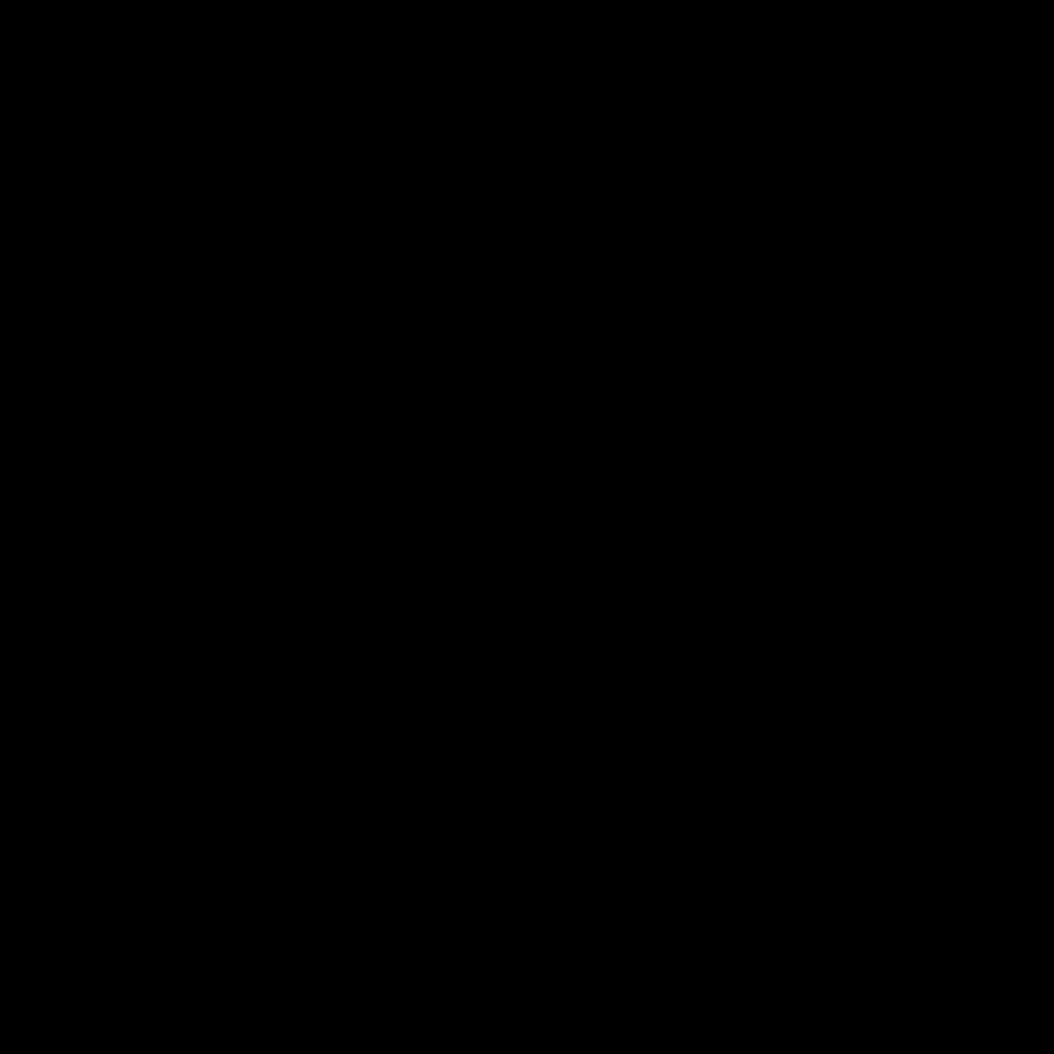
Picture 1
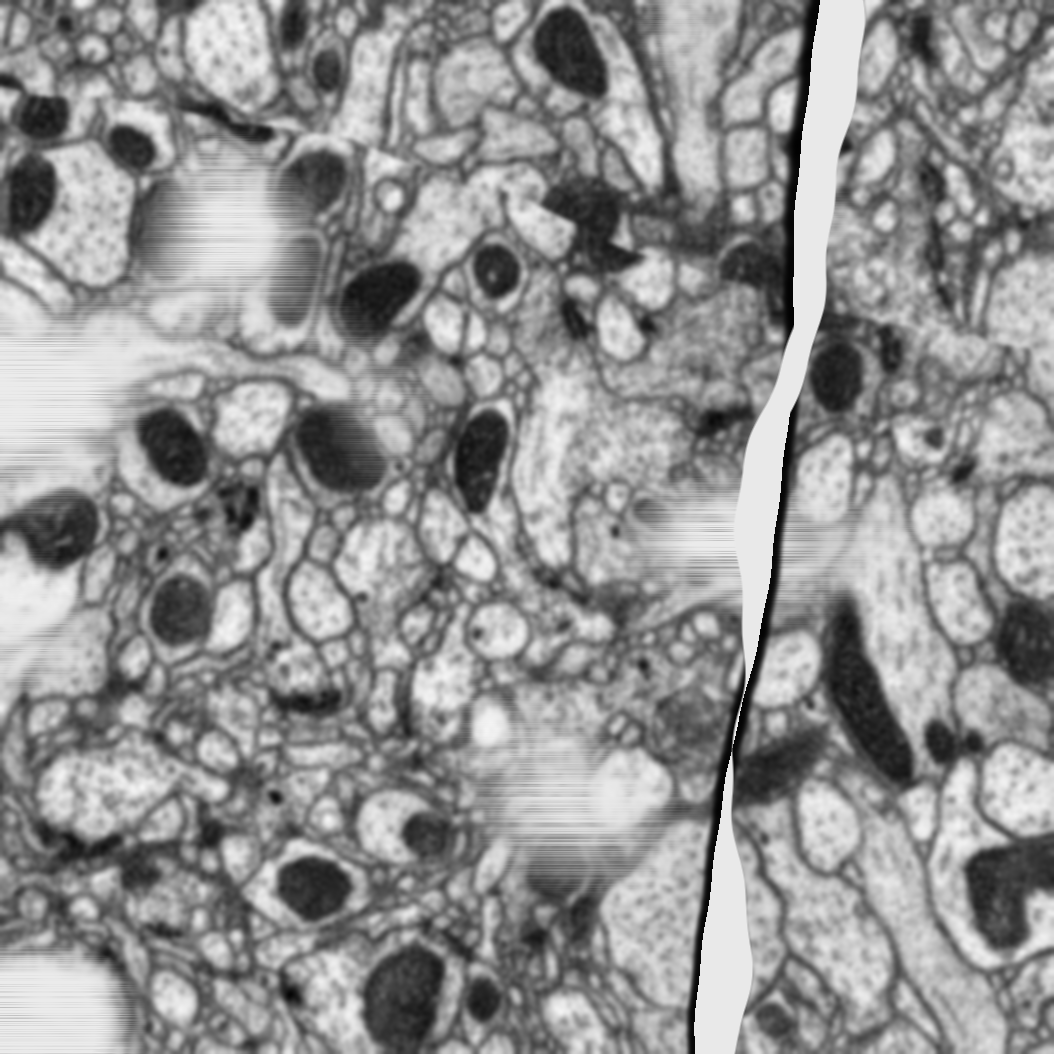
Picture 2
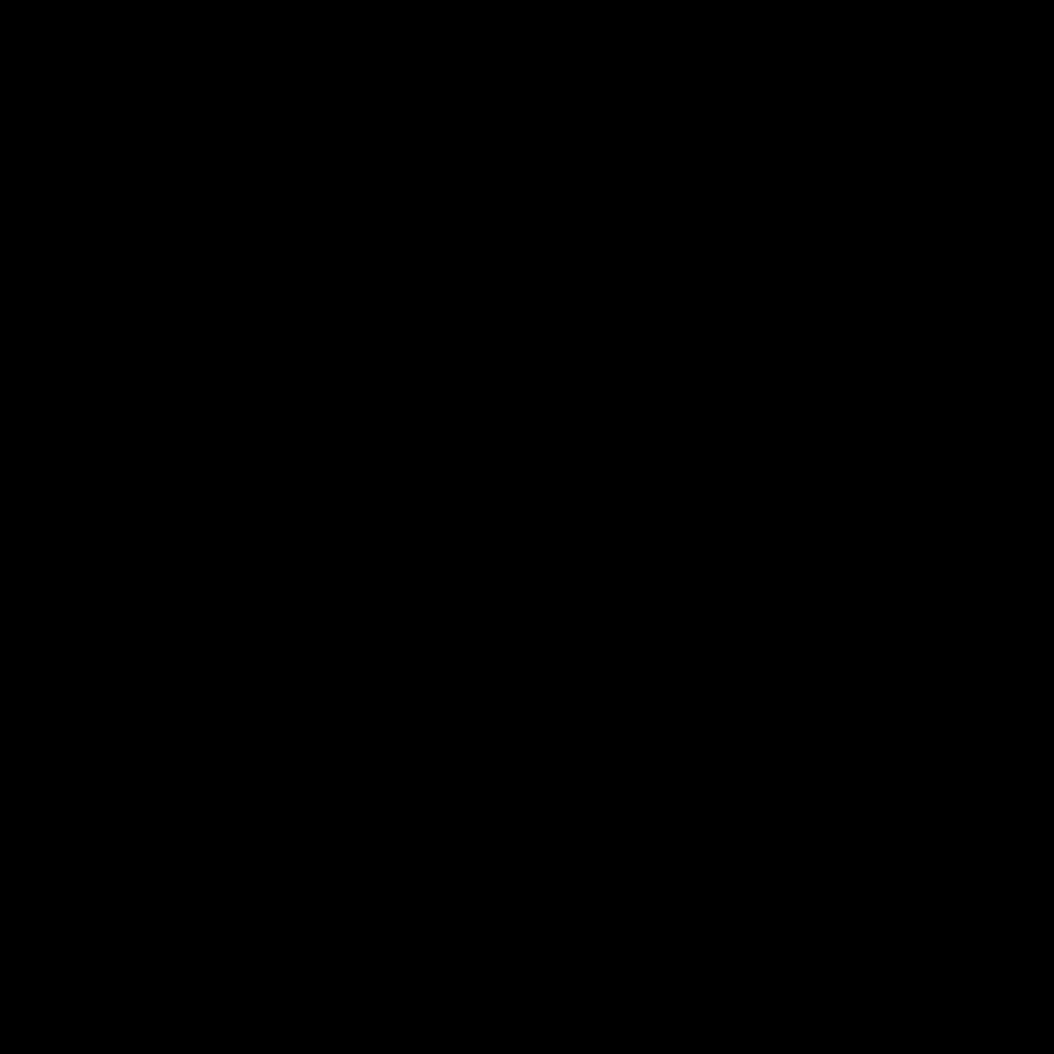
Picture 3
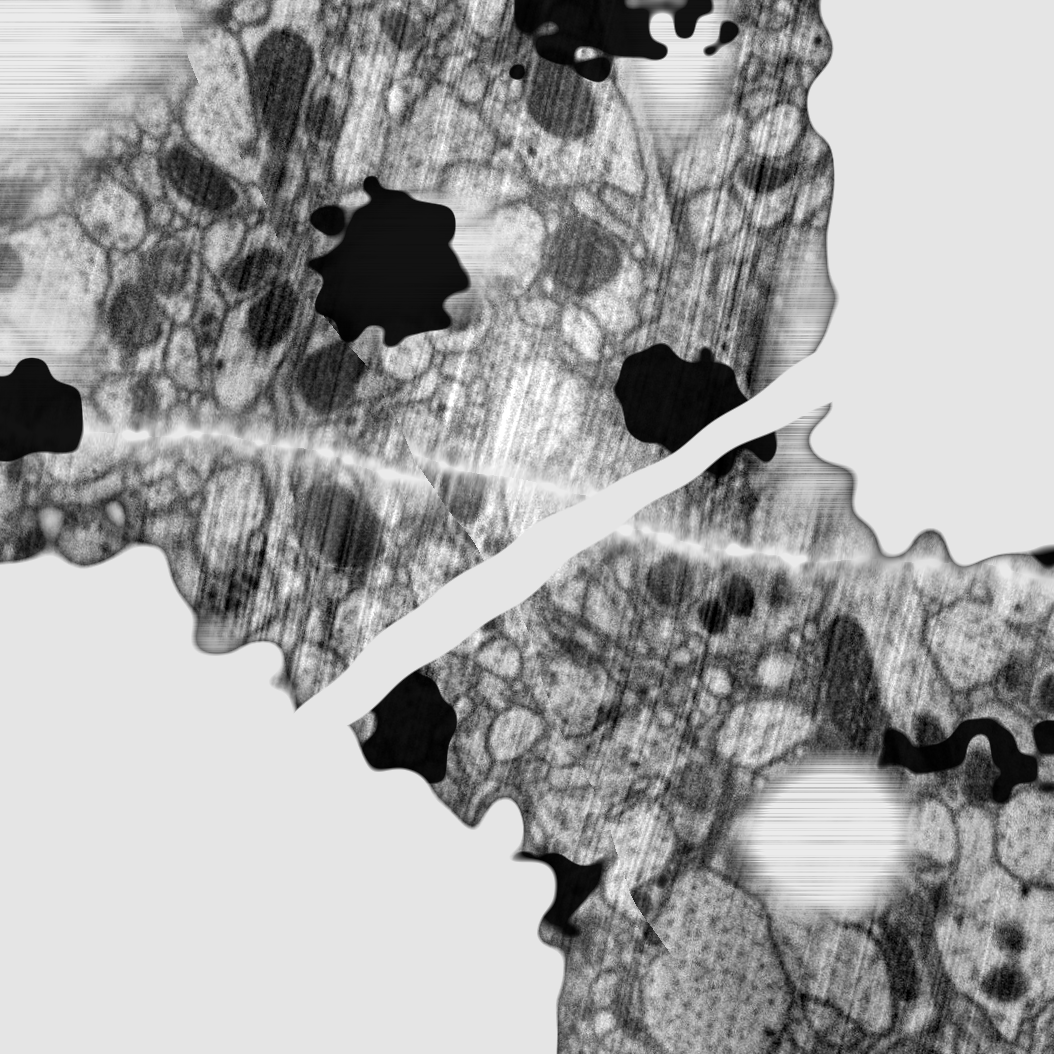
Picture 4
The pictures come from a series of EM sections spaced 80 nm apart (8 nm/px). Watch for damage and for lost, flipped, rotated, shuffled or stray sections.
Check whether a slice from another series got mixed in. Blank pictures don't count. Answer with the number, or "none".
none

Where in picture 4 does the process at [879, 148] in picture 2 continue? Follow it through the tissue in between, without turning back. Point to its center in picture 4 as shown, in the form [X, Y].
[818, 189]

